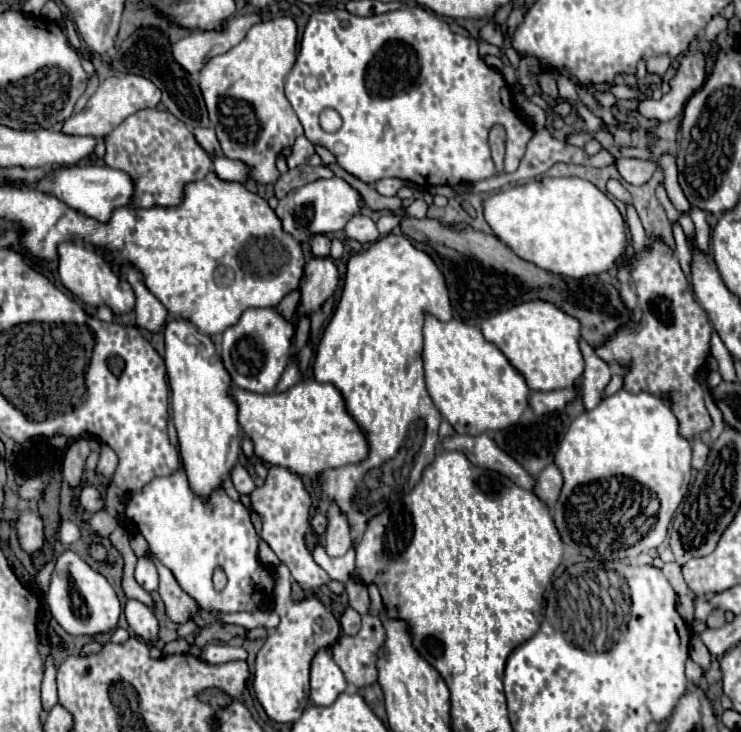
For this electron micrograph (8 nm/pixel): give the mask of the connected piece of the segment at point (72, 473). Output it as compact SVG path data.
M79 439L75 443L69 445L69 449L65 451L65 459L63 459L63 477L69 483L69 487L75 491L81 487L81 477L85 473L85 459L91 453L89 449L89 441L87 439Z

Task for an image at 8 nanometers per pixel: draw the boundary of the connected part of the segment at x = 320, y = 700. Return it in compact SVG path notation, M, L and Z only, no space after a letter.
M317 651L311 661L311 701L315 705L331 705L339 693L343 693L347 681L333 661L329 651Z

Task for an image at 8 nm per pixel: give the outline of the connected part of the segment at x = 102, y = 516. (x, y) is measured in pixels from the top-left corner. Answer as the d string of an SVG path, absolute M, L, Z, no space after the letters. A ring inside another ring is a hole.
M99 511L93 515L91 519L91 529L101 535L101 537L107 537L113 533L113 529L117 527L117 521L107 513L107 511Z

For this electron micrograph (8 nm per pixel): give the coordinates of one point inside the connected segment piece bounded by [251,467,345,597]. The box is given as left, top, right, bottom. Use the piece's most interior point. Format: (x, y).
(283, 504)

